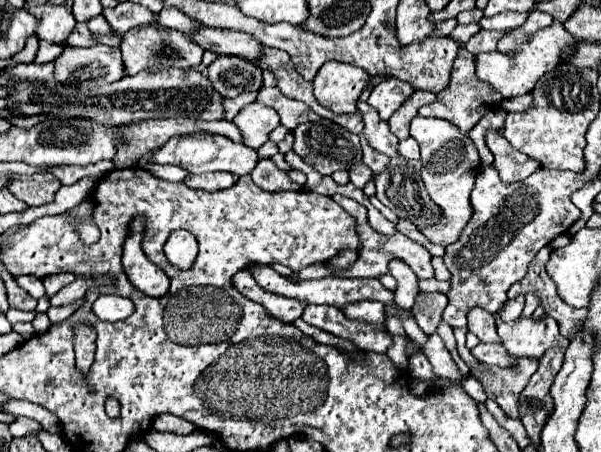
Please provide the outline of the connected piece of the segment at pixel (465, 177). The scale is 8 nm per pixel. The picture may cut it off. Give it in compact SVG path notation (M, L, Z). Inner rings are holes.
M416 115L410 123L410 135L420 145L422 155L422 179L424 185L436 205L444 211L444 221L434 227L420 229L426 239L440 245L450 245L458 241L462 235L462 229L468 225L472 217L472 205L470 205L470 193L474 189L476 181L476 167L480 167L480 157L476 151L476 145L470 141L466 133L462 133L456 125L450 125L450 121L442 121L438 117L420 117Z

